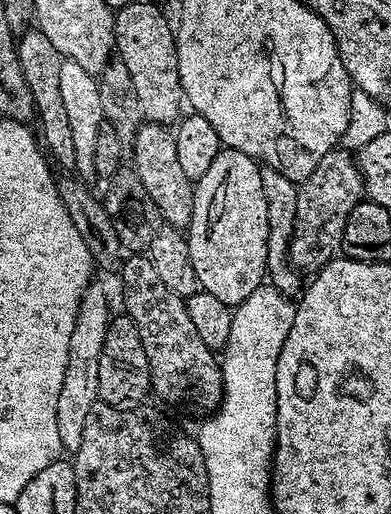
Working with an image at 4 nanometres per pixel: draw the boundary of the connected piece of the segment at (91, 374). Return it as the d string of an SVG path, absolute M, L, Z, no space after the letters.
M98 285L88 287L81 297L73 337L69 337L69 361L65 365L65 381L61 381L61 393L57 393L57 433L61 433L63 451L74 453L81 445L81 433L85 430L85 417L99 399L97 369L101 357L101 345L105 345L105 333L113 318L113 310L107 304L107 295Z

